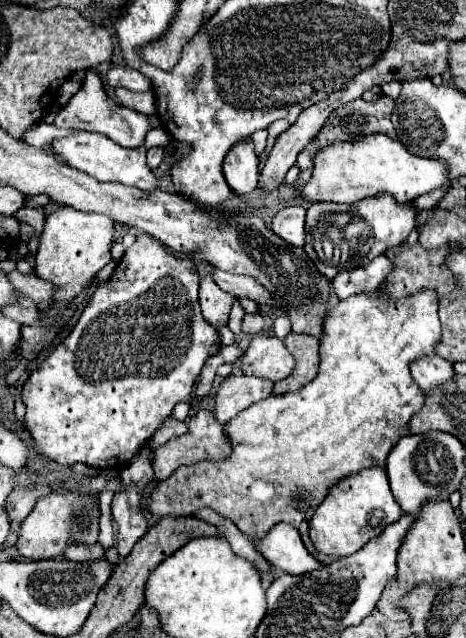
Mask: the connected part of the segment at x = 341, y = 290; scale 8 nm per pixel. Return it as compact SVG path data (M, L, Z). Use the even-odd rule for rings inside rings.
M380 255L366 267L338 273L332 279L332 287L340 299L346 299L354 293L376 291L382 283L386 283L386 277L392 269L394 269L394 265L390 263L390 259L386 255Z

